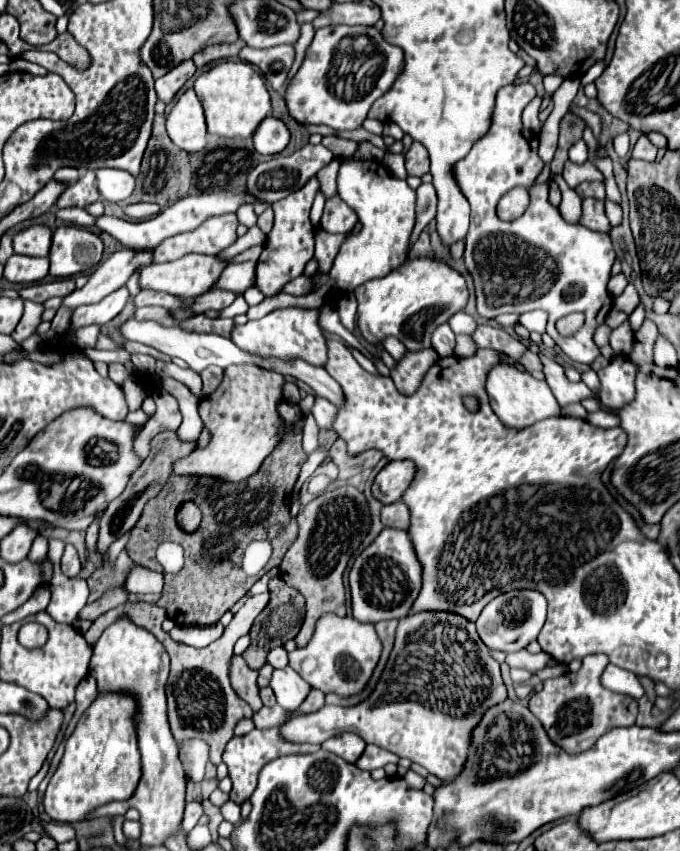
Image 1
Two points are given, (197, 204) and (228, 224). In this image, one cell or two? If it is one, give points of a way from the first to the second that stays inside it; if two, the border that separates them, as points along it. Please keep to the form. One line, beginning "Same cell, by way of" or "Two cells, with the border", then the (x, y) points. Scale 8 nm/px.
Two cells, with the border (152, 251), (164, 239), (168, 239), (168, 237), (173, 237), (186, 231), (193, 231), (208, 217), (236, 212)

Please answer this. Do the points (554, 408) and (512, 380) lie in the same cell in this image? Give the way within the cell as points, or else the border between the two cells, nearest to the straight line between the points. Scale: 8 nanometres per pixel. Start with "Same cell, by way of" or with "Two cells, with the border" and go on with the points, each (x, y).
Same cell, by way of (531, 396)

